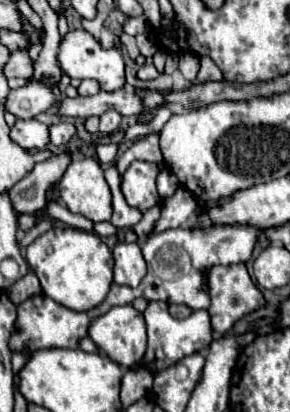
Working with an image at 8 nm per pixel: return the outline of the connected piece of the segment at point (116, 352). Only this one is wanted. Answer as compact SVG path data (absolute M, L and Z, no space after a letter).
M133 305L123 307L111 307L105 315L99 315L89 325L89 339L97 345L101 353L105 353L111 361L117 365L129 369L133 365L139 365L147 347L147 335L145 335L145 319L139 311L133 309Z

